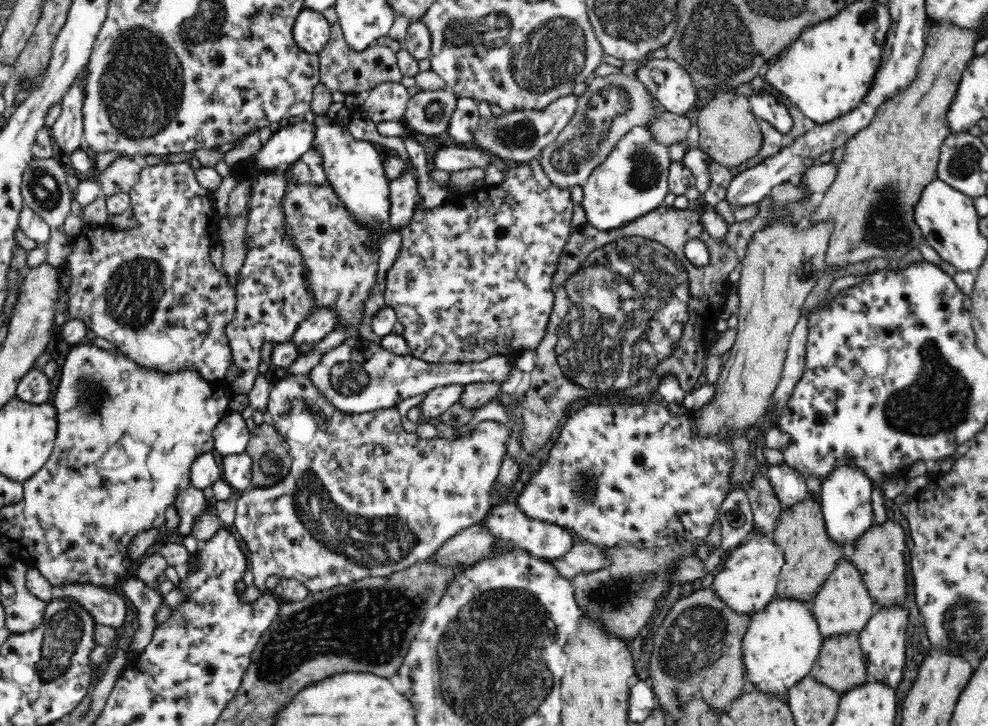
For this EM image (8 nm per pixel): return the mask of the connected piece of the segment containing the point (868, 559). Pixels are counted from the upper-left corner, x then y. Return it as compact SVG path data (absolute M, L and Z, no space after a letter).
M886 517L882 524L874 518L870 528L866 528L866 532L862 532L853 542L851 553L847 557L862 573L864 583L874 596L878 607L892 604L903 606L906 598L906 574L908 574L906 551L906 532L896 518Z

